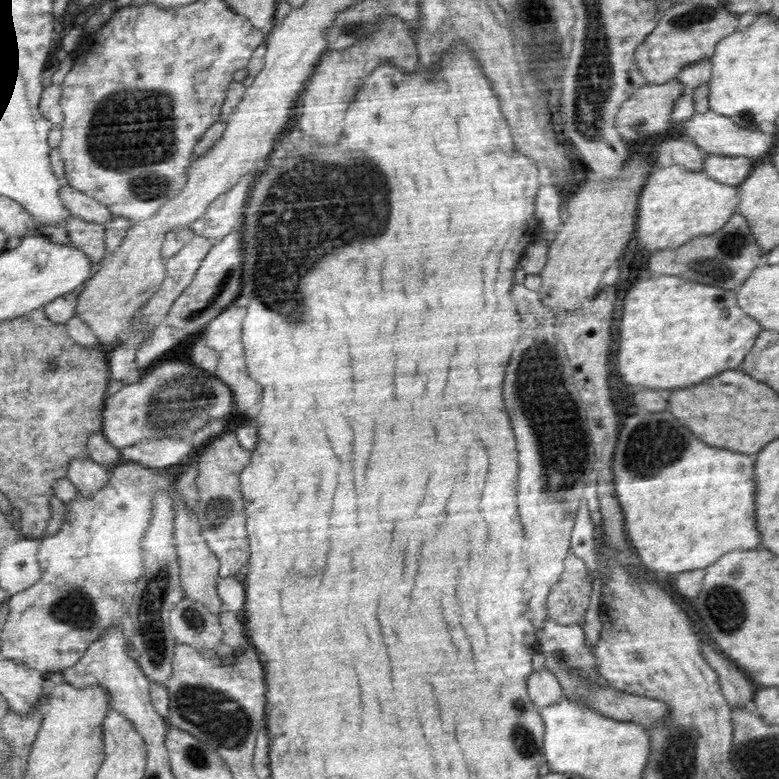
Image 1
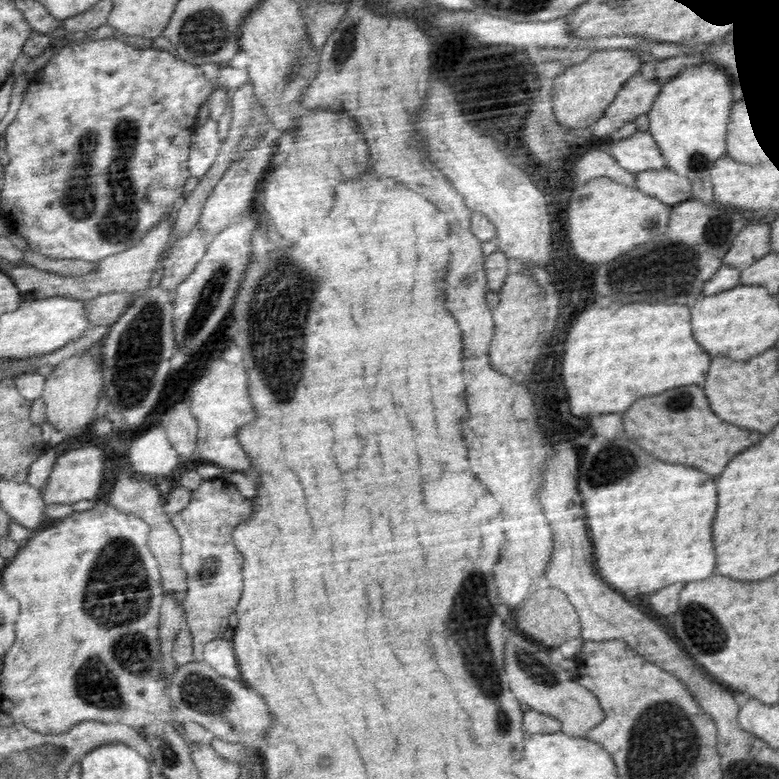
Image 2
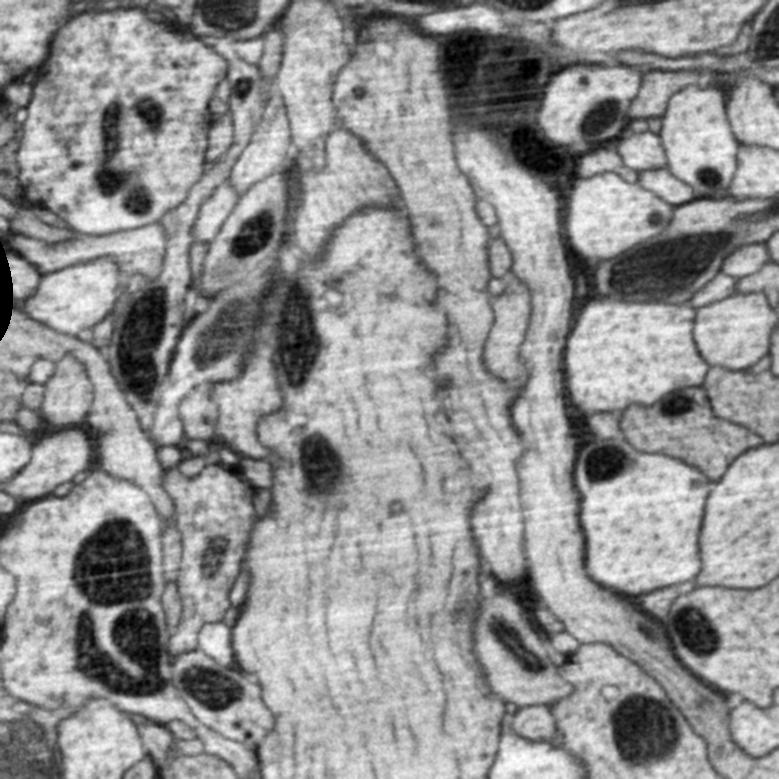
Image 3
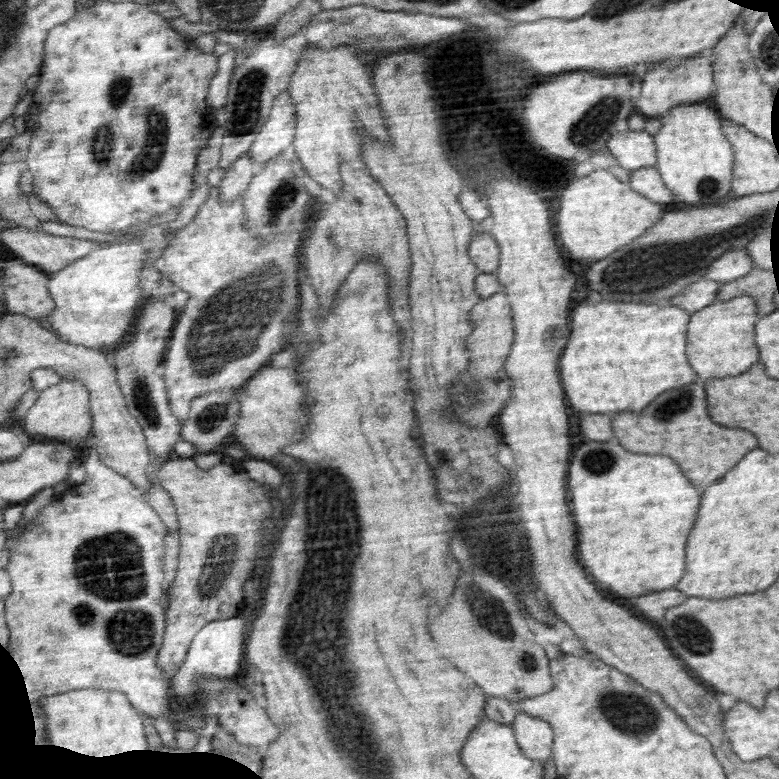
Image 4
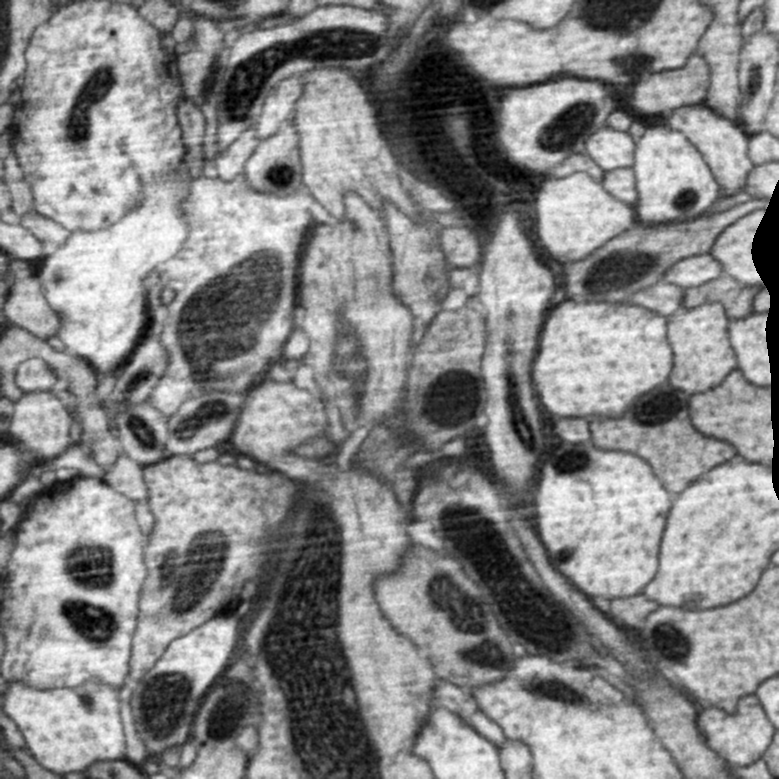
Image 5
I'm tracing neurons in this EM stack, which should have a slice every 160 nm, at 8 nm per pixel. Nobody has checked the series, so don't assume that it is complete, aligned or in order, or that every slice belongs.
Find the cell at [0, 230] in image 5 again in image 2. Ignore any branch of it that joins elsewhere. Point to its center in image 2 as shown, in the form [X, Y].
[129, 274]

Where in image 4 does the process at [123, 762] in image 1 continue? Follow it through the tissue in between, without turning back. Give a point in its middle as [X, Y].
[98, 735]

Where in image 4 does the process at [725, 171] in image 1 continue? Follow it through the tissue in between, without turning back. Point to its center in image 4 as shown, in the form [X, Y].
[647, 181]

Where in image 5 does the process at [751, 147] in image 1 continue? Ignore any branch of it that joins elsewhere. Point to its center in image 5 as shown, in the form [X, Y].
[612, 149]

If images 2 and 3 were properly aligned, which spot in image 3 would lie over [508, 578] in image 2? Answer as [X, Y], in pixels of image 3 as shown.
[506, 571]

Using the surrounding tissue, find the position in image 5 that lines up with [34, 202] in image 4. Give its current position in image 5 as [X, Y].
[18, 199]

